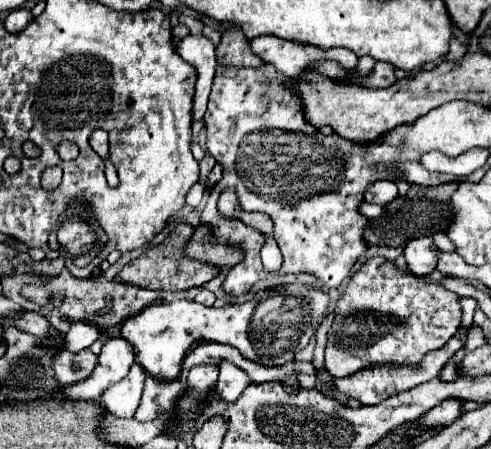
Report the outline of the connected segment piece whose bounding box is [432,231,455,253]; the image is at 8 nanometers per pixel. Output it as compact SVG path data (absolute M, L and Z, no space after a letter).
M438 231L433 236L433 241L437 245L437 247L440 250L443 250L444 252L452 253L455 250L455 247L453 246L453 243L449 238L447 238L446 234L442 231Z

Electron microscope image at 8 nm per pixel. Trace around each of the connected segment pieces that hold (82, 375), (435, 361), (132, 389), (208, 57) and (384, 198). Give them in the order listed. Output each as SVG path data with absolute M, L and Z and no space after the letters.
M59 350L51 362L55 370L55 380L61 384L75 384L85 380L95 364L97 356L91 350L81 350L77 354L69 350Z
M461 328L455 338L451 338L451 342L447 342L447 346L439 348L439 350L431 350L431 354L423 356L423 362L415 364L415 366L367 366L367 370L359 370L355 374L349 374L347 378L333 378L333 386L343 392L347 398L355 398L361 404L379 404L383 400L387 400L393 394L399 394L403 390L411 390L417 384L423 384L427 380L433 380L439 376L439 370L443 370L443 366L447 364L447 360L463 346L463 342L467 340L471 328Z
M135 362L131 366L131 372L121 382L105 390L105 394L101 396L101 402L107 408L107 412L119 418L131 418L141 402L145 378L147 378L145 368Z
M187 36L179 42L177 52L195 66L197 70L197 90L193 98L193 120L199 122L201 116L207 110L207 98L211 92L215 68L217 68L217 58L215 58L215 46L209 38L205 36Z
M375 182L371 188L365 192L365 202L369 204L387 204L391 198L397 196L397 186L393 182Z

